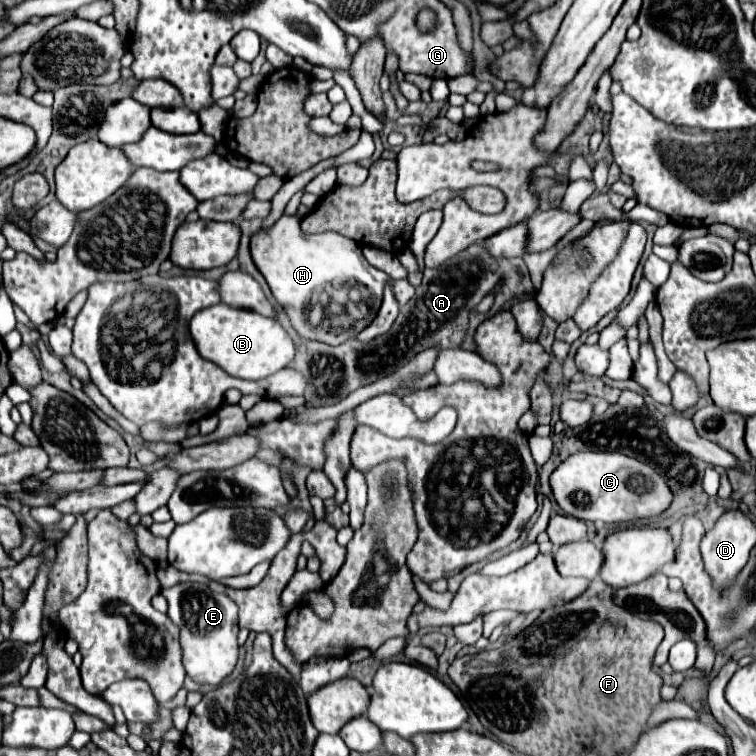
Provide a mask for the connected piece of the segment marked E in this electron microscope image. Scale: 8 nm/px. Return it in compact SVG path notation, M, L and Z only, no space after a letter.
M177 583L169 589L161 589L161 595L169 603L169 619L181 629L183 665L187 675L201 685L219 685L233 671L239 655L237 605L227 595L215 595L203 583Z

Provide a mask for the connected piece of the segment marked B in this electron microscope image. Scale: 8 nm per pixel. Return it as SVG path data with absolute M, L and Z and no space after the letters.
M225 303L201 309L189 325L191 337L195 341L197 351L219 365L225 373L239 379L265 379L281 369L285 369L295 357L293 339L285 333L285 329L275 319L261 317L249 309L229 307Z

